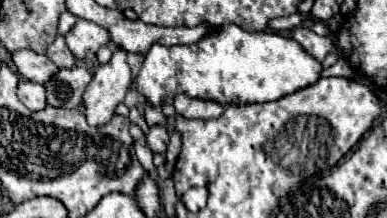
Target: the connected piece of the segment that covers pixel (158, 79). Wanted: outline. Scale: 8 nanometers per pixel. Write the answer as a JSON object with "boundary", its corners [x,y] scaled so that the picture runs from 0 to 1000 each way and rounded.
{"boundary":[[[581,110],[504,202],[395,202],[349,358],[349,404],[370,440],[370,477],[395,495],[447,468],[463,431],[550,459],[576,486],[659,477],[721,459],[819,376],[829,358],[829,321],[829,284],[798,257],[757,174],[700,147],[649,156],[607,110]]]}

